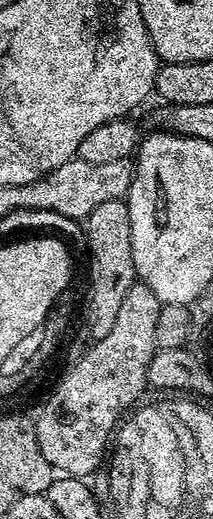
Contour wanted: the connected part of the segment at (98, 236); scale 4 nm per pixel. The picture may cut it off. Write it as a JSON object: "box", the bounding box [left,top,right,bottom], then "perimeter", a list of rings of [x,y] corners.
{"box":[83,199,138,339],"perimeter":[[[121,199],[102,203],[94,207],[88,217],[83,218],[84,237],[88,240],[88,329],[93,338],[99,339],[110,335],[114,328],[114,315],[118,315],[118,307],[122,307],[122,299],[126,299],[126,291],[137,284],[138,278],[134,267],[134,247],[130,239],[130,211],[127,200]]]}

